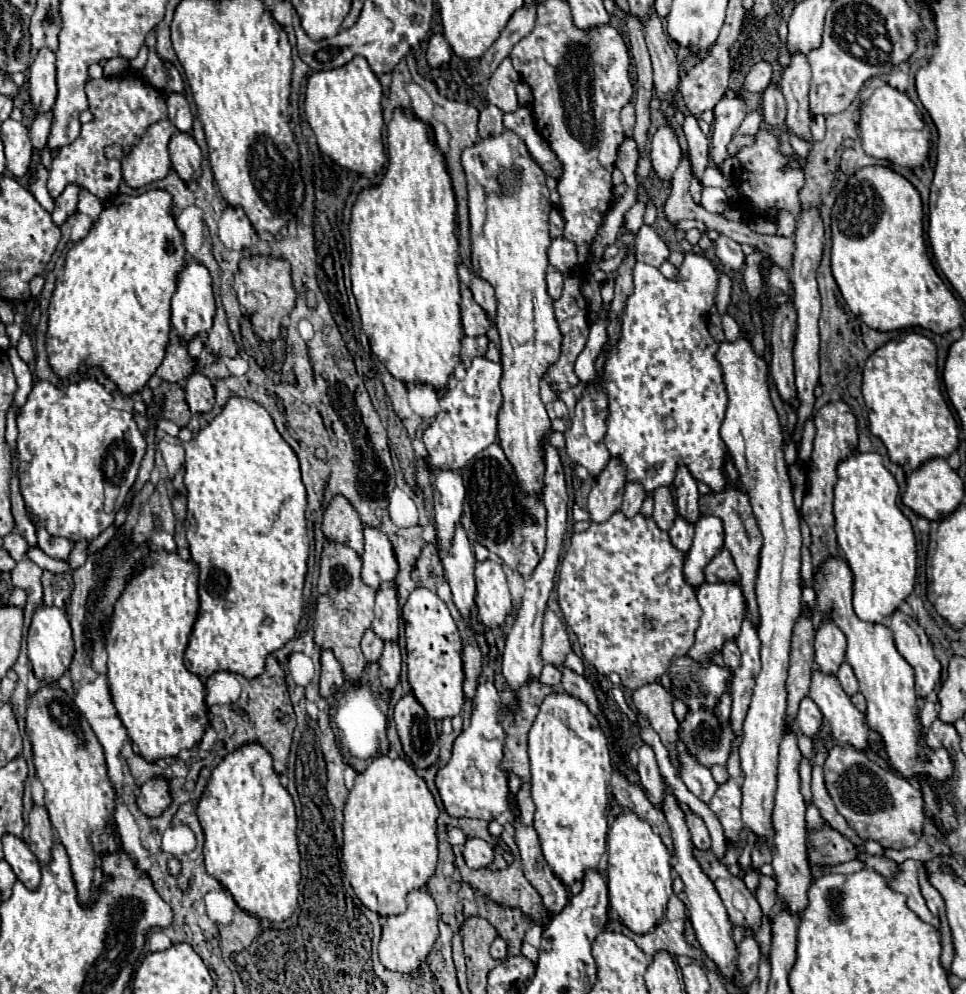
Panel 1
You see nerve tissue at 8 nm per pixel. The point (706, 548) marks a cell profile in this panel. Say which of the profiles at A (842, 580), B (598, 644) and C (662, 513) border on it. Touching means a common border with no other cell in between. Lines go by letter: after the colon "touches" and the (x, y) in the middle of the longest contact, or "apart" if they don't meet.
A: apart
B: touches (685, 575)
C: apart

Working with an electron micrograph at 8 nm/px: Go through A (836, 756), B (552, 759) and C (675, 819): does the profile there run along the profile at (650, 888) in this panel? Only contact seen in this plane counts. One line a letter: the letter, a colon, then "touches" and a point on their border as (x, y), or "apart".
A: apart
B: touches (606, 835)
C: touches (672, 864)

